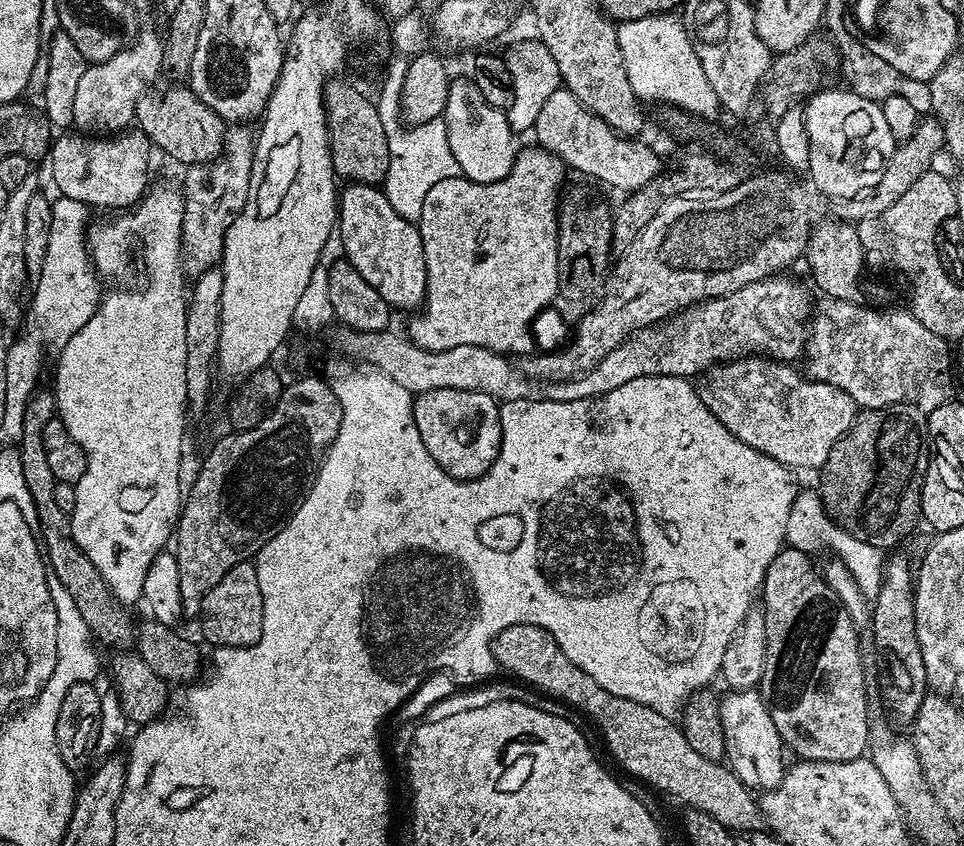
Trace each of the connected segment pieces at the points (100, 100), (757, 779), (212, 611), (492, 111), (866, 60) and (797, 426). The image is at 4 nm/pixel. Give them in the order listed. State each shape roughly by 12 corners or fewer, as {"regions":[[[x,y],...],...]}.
{"regions":[[[141,31],[89,64],[74,98],[81,133],[122,133],[165,67]],[[757,689],[720,700],[725,759],[756,792],[781,784],[784,743]],[[253,561],[231,568],[202,600],[213,647],[261,640],[261,587]],[[452,80],[442,119],[461,175],[508,176],[517,144],[474,80]],[[825,11],[849,91],[876,103],[898,95],[932,112],[927,82],[904,77]],[[764,354],[698,391],[743,444],[818,470],[853,424],[845,387]]]}

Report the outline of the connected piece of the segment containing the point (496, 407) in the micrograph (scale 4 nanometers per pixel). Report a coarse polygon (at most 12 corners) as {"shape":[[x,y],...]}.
{"shape":[[430,390],[412,413],[430,458],[455,480],[492,468],[500,404]]}

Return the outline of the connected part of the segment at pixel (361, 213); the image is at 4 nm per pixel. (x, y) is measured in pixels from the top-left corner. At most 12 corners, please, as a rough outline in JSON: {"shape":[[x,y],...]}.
{"shape":[[377,185],[339,189],[343,255],[393,309],[419,309],[420,229]]}

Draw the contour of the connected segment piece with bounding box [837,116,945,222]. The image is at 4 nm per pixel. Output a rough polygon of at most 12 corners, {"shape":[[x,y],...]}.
{"shape":[[923,117],[874,187],[839,199],[839,219],[889,209],[932,167],[944,125]]}

